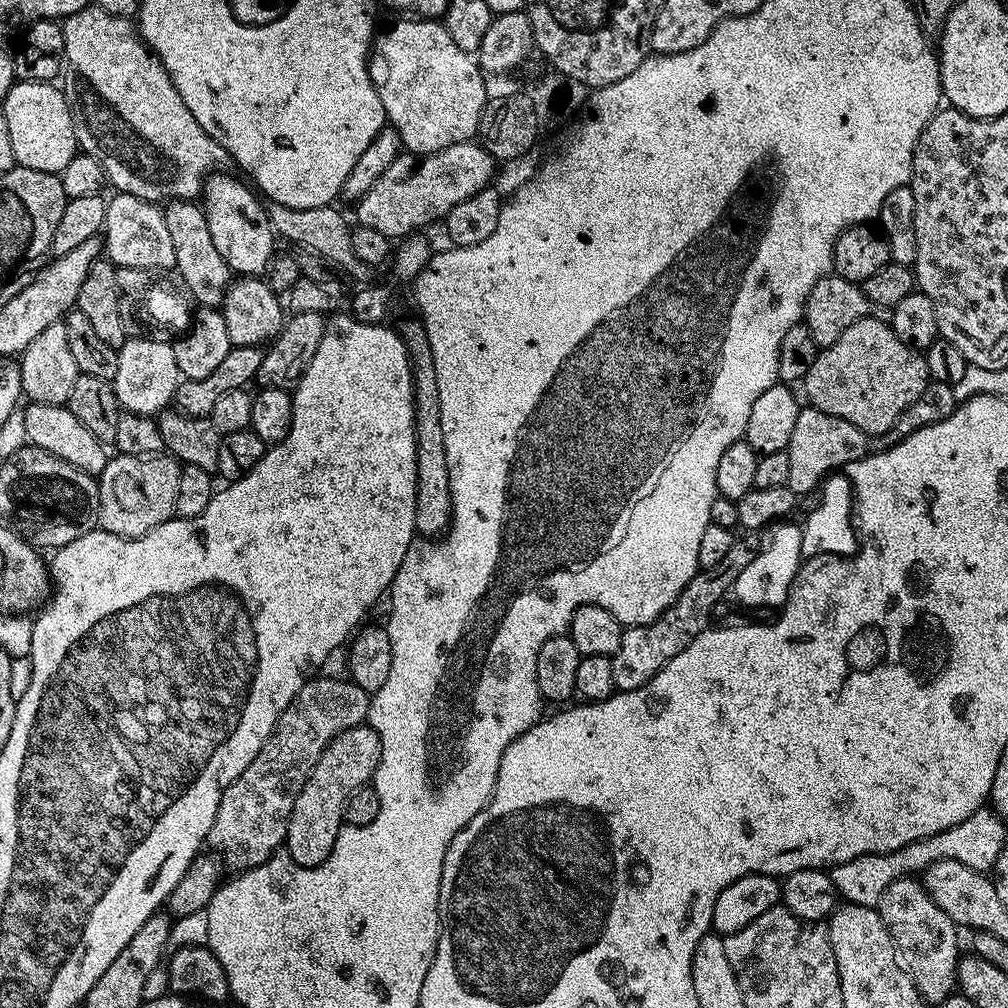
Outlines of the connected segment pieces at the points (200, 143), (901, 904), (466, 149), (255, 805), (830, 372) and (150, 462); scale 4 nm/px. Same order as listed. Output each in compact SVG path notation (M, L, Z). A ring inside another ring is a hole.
M89 6L63 17L62 42L62 91L74 118L79 151L102 166L105 181L111 187L113 184L116 192L134 194L153 202L195 201L203 193L209 177L223 169L220 167L224 163L227 165L230 157L221 144L214 142L214 138L198 126L194 114L190 114L190 106L182 102L182 94L178 94L170 74L155 52L141 40L137 25L129 18L118 18L106 14L106 10ZM120 140L133 144L137 156L120 156Z
M903 876L890 886L890 890L886 890L886 894L882 894L878 911L888 933L896 942L901 961L912 974L921 998L932 1006L943 1005L956 988L956 962L962 955L961 933L950 914L946 914L946 910L942 910L942 906L930 898L923 883L912 876Z
M476 142L455 144L441 152L431 152L426 157L419 154L401 154L366 190L361 200L355 201L355 223L370 226L389 238L407 238L417 230L424 230L435 220L443 221L458 202L466 202L474 194L493 183L492 175L498 162L483 146Z
M320 676L305 680L302 690L278 718L270 738L258 750L254 762L222 794L214 826L208 831L207 847L232 870L262 866L288 839L288 823L294 802L303 790L312 767L338 734L368 719L370 693L351 679Z
M868 317L854 322L836 342L817 353L814 364L802 381L802 389L804 388L807 403L811 407L844 418L871 438L890 430L904 409L918 398L918 394L922 394L922 390L926 390L928 383L930 379L925 353L904 344L887 321Z
M171 454L113 455L108 461L106 470L102 470L102 474L98 477L99 531L135 540L137 536L144 536L160 524L173 519L176 510L174 498L178 498L178 478L181 467L180 461Z

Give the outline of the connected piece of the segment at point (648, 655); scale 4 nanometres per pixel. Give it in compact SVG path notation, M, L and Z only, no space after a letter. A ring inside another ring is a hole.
M748 534L743 537L742 542L737 542L730 546L730 554L722 558L722 562L717 568L705 568L697 572L694 578L680 591L678 598L665 610L661 616L649 624L634 624L625 627L622 634L622 643L618 650L611 656L614 666L614 682L619 691L638 690L638 686L646 686L659 674L678 654L694 639L698 634L702 634L713 623L712 611L719 606L727 597L735 580L751 560L760 552L761 542L755 540L755 535Z

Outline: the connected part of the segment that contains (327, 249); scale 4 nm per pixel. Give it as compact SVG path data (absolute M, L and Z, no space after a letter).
M269 203L266 208L268 221L272 223L272 231L277 237L285 236L290 243L300 248L310 250L318 254L333 269L349 272L356 280L364 280L370 272L369 265L364 264L354 254L354 242L352 241L353 225L336 209L336 206L327 208L311 208L310 210L298 210L290 206Z

